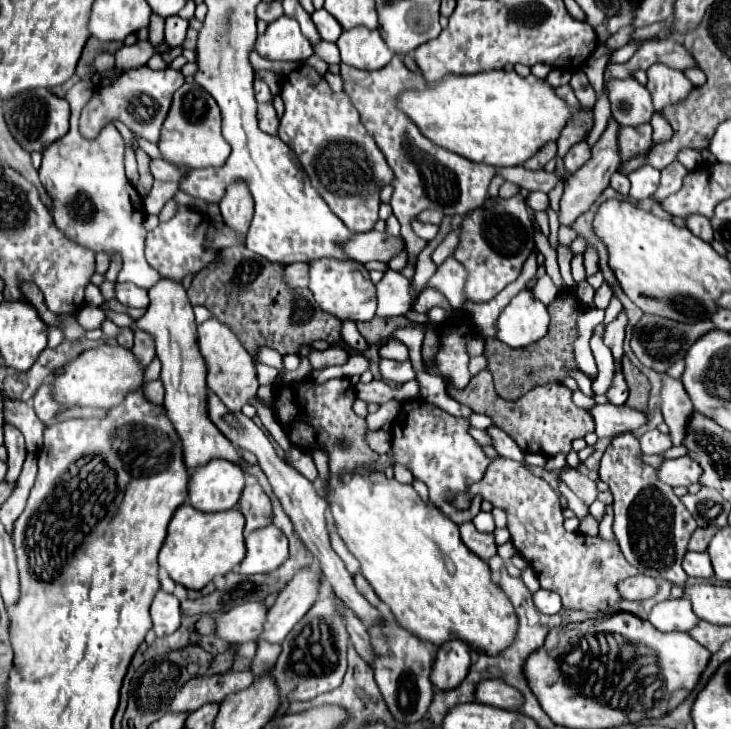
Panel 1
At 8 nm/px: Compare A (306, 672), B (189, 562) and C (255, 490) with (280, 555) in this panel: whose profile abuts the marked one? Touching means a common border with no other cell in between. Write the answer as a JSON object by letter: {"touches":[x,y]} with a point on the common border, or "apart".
{"A":"apart","B":{"touches":[245,550]},"C":{"touches":[258,528]}}

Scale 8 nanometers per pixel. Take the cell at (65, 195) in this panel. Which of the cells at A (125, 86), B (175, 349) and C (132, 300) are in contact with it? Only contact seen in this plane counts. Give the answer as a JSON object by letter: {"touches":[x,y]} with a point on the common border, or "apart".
{"A":{"touches":[79,120]},"B":{"touches":[154,284]},"C":{"touches":[134,284]}}

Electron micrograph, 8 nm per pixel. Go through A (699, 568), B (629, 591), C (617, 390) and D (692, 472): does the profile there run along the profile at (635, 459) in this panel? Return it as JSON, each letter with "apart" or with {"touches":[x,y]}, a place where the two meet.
{"A":{"touches":[683,568]},"B":{"touches":[648,576]},"C":"apart","D":{"touches":[661,480]}}

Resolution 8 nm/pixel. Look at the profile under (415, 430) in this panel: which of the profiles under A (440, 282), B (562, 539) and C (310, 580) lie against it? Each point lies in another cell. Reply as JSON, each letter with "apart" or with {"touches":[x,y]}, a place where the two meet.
{"A":"apart","B":{"touches":[484,473]},"C":"apart"}

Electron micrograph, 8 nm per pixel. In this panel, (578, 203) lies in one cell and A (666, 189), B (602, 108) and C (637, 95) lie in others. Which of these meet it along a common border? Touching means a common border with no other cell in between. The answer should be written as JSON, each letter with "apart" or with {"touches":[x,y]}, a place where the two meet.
{"A":"apart","B":{"touches":[606,125]},"C":{"touches":[616,120]}}

